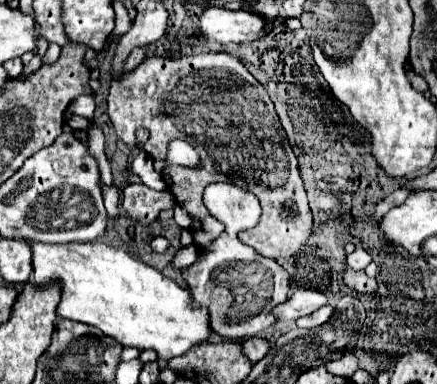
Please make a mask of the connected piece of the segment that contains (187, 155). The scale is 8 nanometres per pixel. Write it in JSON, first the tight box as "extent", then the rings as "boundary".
{"extent":[154,139,198,173],"boundary":[[[174,139],[174,141],[168,143],[168,155],[166,155],[166,159],[154,161],[154,171],[156,173],[162,173],[166,169],[166,165],[186,165],[186,167],[194,167],[194,165],[198,165],[198,153],[186,141]]]}

